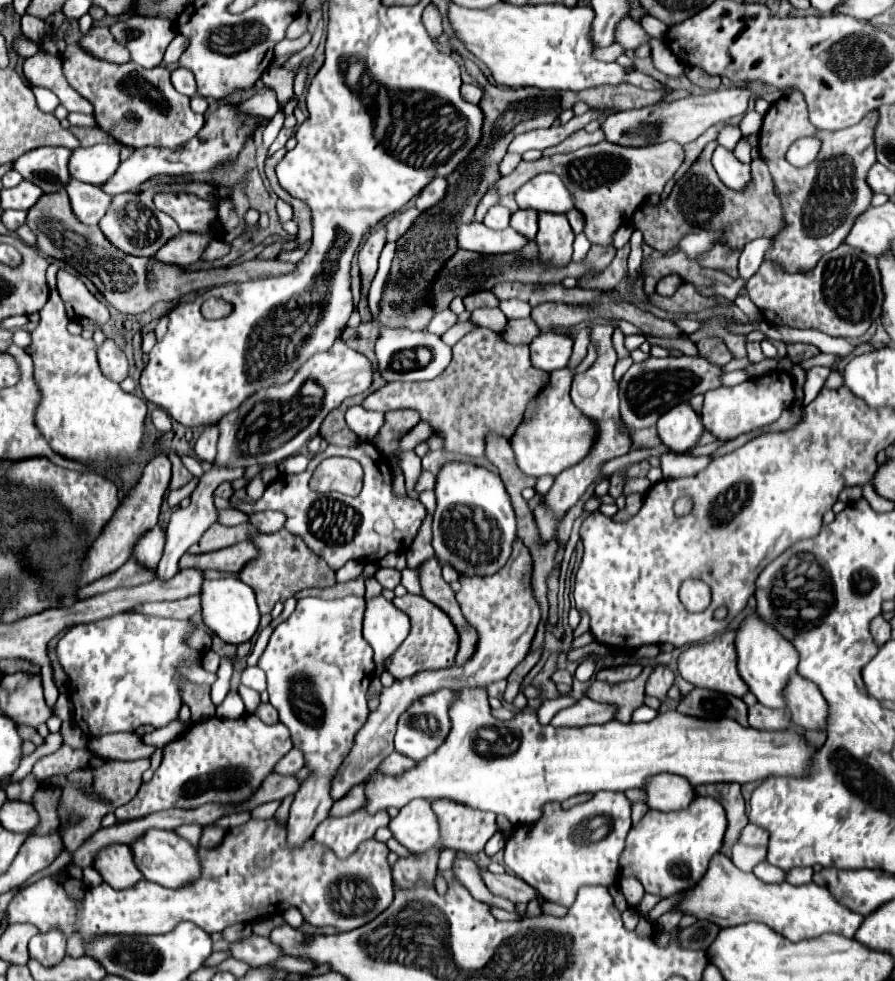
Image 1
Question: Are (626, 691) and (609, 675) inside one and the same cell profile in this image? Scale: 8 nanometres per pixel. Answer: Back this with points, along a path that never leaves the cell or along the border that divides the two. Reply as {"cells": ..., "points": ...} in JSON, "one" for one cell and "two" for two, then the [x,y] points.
{"cells":"two","points":[[596,679],[608,682],[609,684],[620,684],[621,682],[628,682],[638,678],[639,674],[642,674],[644,667]]}

